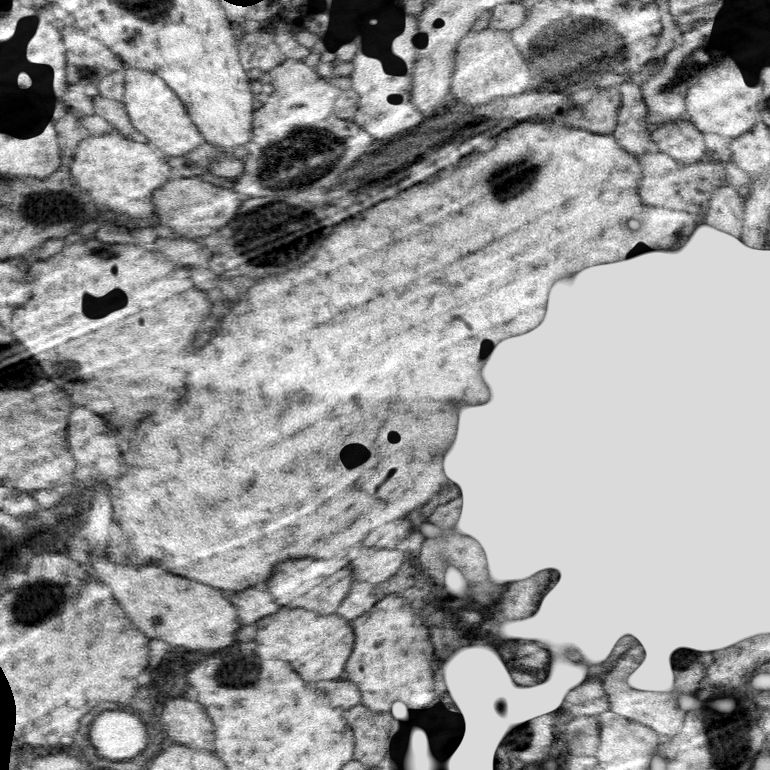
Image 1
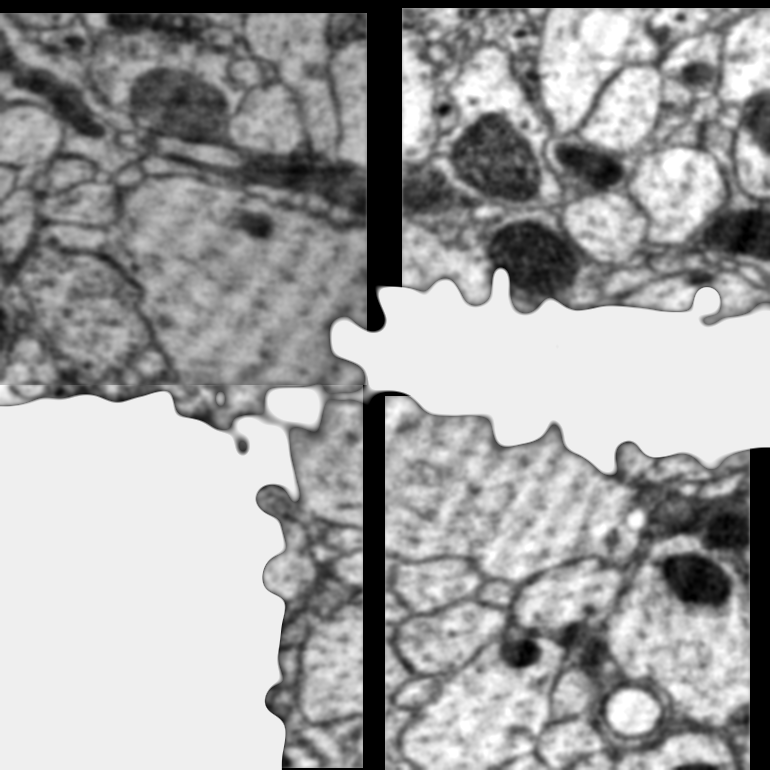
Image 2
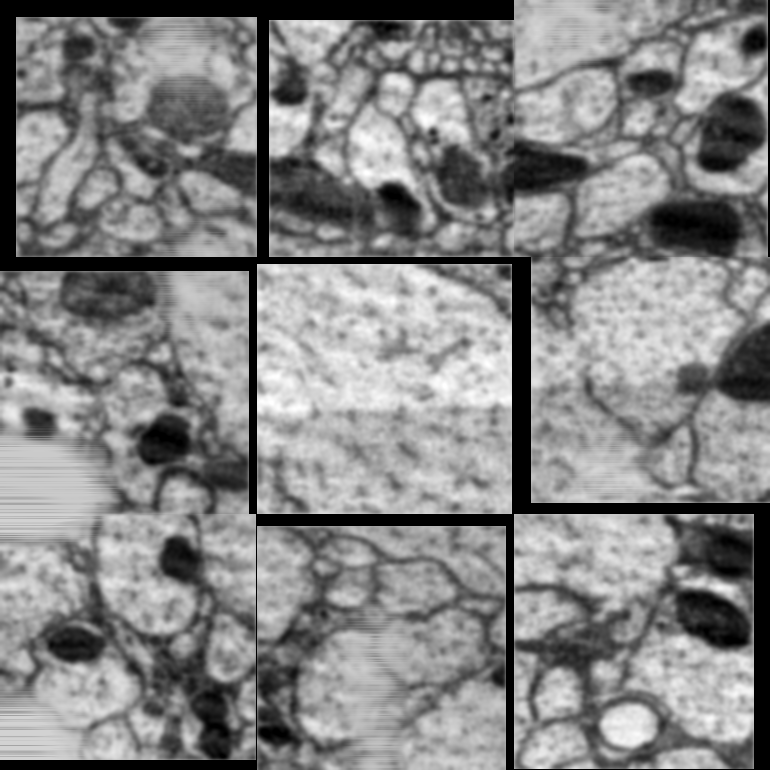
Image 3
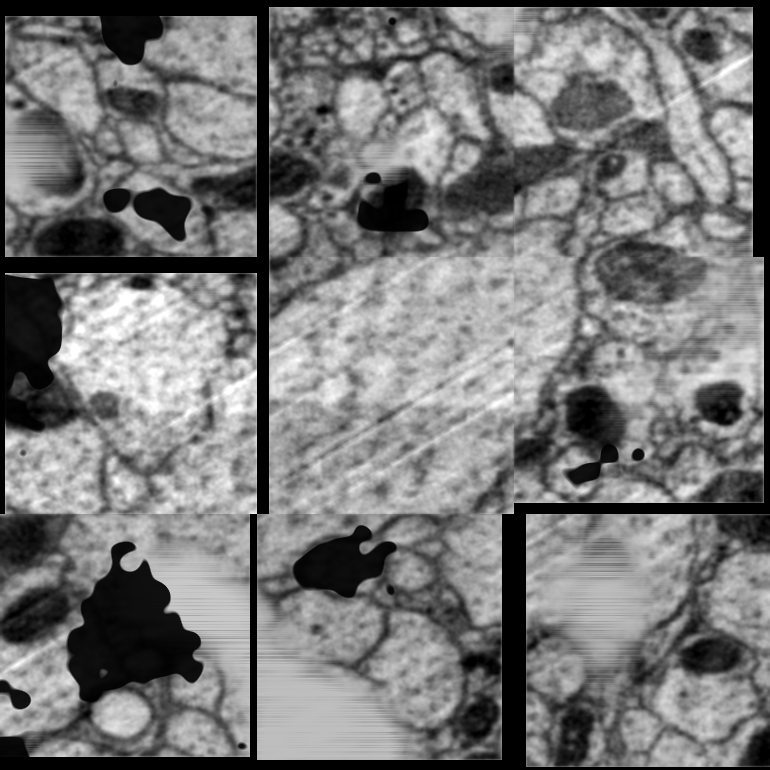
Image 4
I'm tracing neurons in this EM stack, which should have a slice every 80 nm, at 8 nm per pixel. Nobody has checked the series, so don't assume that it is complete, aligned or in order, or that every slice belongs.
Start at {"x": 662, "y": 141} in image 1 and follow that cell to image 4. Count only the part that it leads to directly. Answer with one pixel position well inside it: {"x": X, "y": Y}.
{"x": 669, "y": 180}

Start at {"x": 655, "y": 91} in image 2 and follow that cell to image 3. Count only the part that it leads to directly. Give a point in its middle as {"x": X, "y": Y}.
{"x": 580, "y": 103}

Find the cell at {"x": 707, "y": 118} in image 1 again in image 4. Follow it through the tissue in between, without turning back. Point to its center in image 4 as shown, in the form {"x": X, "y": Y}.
{"x": 736, "y": 131}

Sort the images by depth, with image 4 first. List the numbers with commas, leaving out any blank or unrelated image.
4, 3, 2, 1

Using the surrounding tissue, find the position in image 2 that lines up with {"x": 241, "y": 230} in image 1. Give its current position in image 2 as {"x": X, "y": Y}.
{"x": 574, "y": 255}

